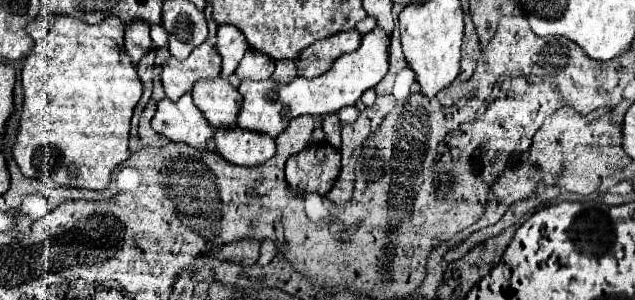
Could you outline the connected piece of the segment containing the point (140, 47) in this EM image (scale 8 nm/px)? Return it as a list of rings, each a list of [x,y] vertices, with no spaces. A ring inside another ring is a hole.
[[[134,21],[132,25],[126,25],[126,51],[134,65],[152,49],[150,29],[144,21]]]

